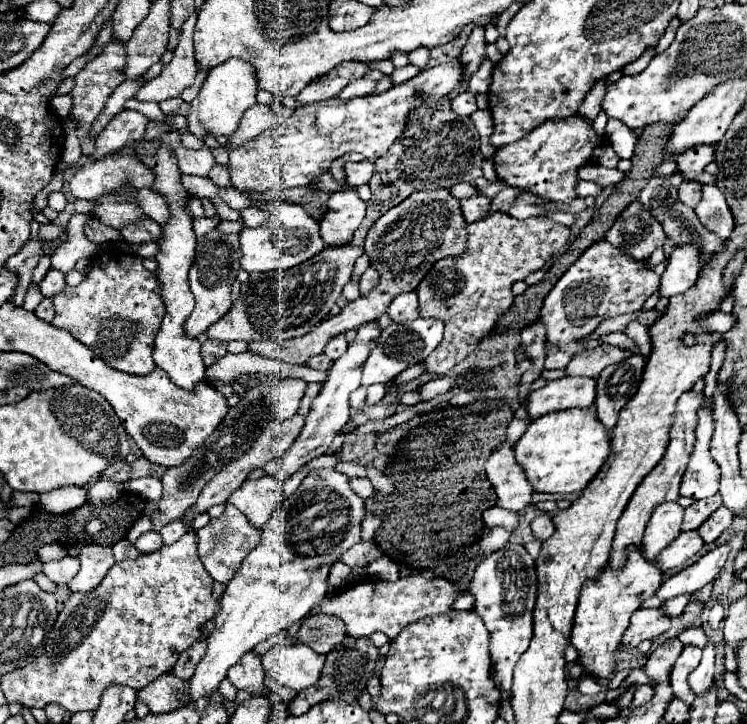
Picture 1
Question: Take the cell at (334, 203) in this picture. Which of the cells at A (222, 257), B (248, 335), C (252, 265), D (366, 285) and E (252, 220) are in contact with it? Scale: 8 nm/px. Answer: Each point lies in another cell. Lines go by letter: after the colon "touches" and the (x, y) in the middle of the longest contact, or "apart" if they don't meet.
A: apart
B: touches (337, 247)
C: touches (319, 234)
D: apart
E: apart

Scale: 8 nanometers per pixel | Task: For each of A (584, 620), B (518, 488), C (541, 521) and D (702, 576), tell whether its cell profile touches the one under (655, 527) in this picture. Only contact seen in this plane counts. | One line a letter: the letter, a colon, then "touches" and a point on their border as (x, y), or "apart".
A: touches (646, 559)
B: apart
C: apart
D: apart

